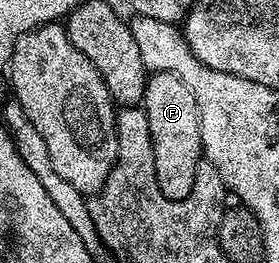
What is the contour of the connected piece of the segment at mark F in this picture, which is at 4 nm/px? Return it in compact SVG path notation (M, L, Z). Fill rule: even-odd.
M153 72L147 77L141 107L149 122L157 186L167 200L183 200L194 193L195 178L201 172L199 160L201 162L203 156L203 143L197 98L193 98L193 90L189 90L189 86L185 86L177 74Z

